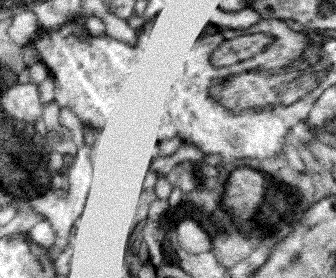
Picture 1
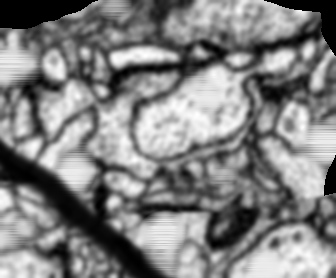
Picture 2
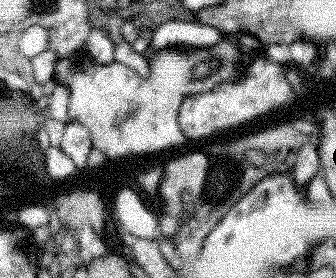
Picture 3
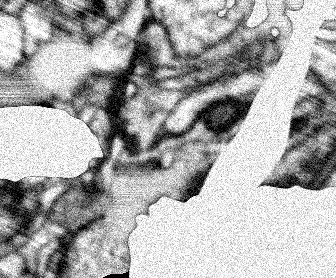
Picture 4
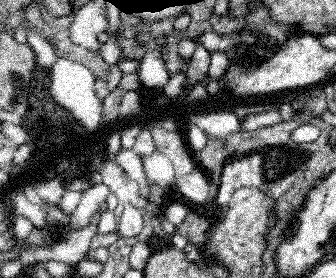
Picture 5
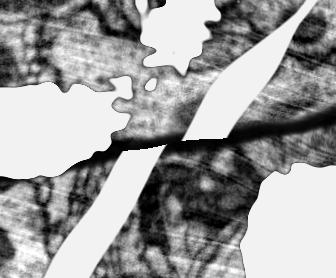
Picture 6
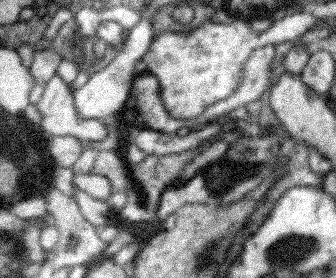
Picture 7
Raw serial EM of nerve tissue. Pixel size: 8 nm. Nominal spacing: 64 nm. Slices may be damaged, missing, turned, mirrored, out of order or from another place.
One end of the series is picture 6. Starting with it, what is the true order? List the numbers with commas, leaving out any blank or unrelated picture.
6, 1, 3, 2, 5, 7, 4

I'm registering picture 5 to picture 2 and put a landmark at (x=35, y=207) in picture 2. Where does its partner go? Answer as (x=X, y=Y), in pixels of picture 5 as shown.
(x=53, y=210)

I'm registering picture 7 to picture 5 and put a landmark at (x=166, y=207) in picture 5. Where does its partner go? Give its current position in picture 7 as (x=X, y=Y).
(x=106, y=224)

